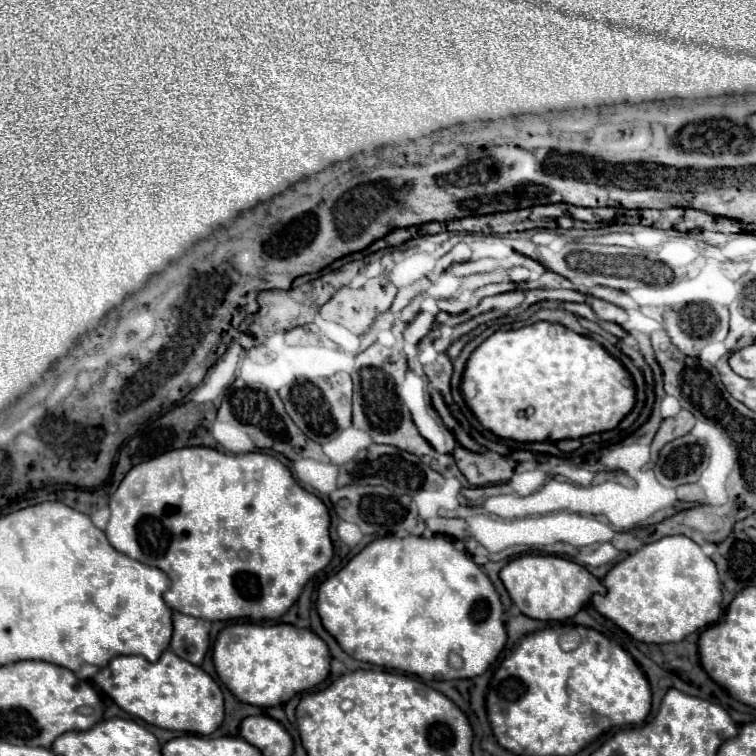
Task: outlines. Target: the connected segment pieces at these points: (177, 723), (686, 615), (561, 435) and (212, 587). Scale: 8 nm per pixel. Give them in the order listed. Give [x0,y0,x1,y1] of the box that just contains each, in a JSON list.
[[94,649,224,735],[592,535,722,643],[462,321,634,443],[106,447,334,621]]

